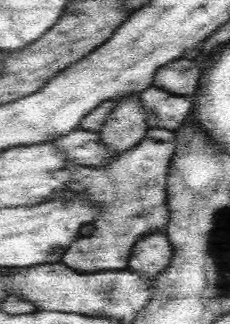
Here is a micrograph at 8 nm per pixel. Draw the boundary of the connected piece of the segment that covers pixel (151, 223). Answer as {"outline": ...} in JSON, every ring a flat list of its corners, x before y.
{"outline":[[150,129,146,139,140,141,134,149,120,153,120,157,116,157,110,165,106,167,78,167,72,175,74,179,70,179,70,183,66,183,66,195,62,199,74,199,74,201,90,201,90,203,98,203,98,207,102,207,104,215,98,215,98,219,94,219,94,243,90,239,82,239,78,237,72,247,64,253,64,261,60,263,68,263,70,269,80,271,80,273,100,273,100,271,126,271,130,269,130,257,132,257,132,249,136,245,138,239,142,239,144,235,150,233,164,233,166,225,170,223,170,211,168,211,168,171,174,159,174,149,176,149,176,137,174,131,164,131,164,129]]}

